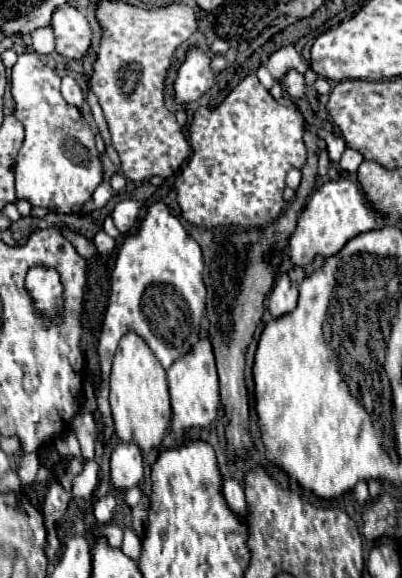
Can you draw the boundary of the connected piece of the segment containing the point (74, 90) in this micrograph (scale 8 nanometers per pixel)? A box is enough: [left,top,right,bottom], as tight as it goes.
[60,76,84,108]

